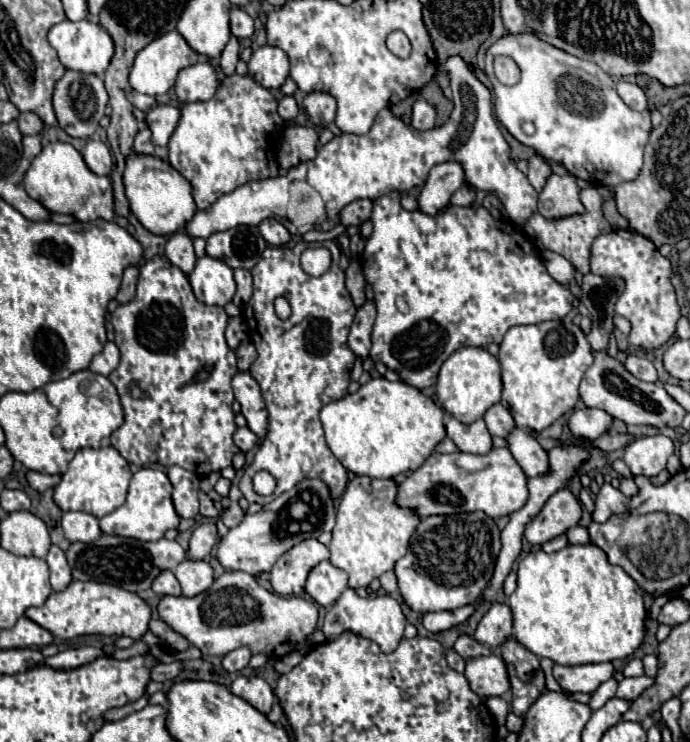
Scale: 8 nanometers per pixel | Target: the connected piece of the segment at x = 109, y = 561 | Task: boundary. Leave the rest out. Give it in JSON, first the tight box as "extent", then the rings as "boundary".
{"extent":[66,533,186,593],"boundary":[[[102,533],[100,539],[96,539],[94,543],[72,543],[66,551],[66,557],[74,579],[108,583],[136,593],[150,589],[152,581],[156,579],[156,575],[160,575],[160,571],[174,569],[178,563],[182,563],[186,559],[186,551],[176,541],[168,541],[168,539],[144,543],[138,539],[126,539],[126,537]]]}

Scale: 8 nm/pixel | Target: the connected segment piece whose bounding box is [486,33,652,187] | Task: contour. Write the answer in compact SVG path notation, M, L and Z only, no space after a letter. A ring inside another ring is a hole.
M506 33L486 53L486 75L494 85L494 109L498 121L522 145L536 149L544 159L564 165L574 177L606 187L632 181L640 173L644 147L652 129L650 111L632 111L618 97L612 77L598 65L576 59L540 41L532 33ZM496 55L508 55L518 63L522 77L516 85L502 85L494 77L492 59ZM524 121L536 125L534 135L524 135Z

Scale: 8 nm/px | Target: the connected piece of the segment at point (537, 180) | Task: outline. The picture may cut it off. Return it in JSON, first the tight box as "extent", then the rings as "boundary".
{"extent":[528,155,552,191],"boundary":[[[532,155],[528,159],[528,179],[536,191],[542,191],[542,187],[550,175],[552,175],[552,169],[540,155]]]}

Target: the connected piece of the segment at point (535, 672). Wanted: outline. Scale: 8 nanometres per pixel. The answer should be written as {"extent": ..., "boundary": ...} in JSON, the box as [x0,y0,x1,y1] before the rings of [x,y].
{"extent":[500,639,544,717],"boundary":[[[506,639],[500,645],[500,651],[508,665],[508,677],[512,685],[512,713],[522,717],[544,691],[544,673],[538,657],[516,639]]]}

